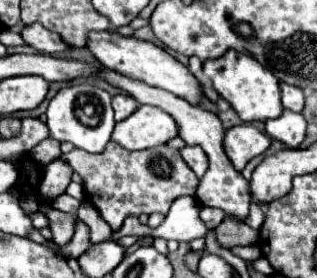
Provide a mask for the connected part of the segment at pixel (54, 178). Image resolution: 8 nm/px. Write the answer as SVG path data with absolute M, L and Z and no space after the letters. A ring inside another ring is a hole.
M55 159L43 169L41 191L45 193L45 199L49 199L47 203L57 199L61 193L65 193L67 185L71 183L71 175L73 175L73 169L63 159Z

